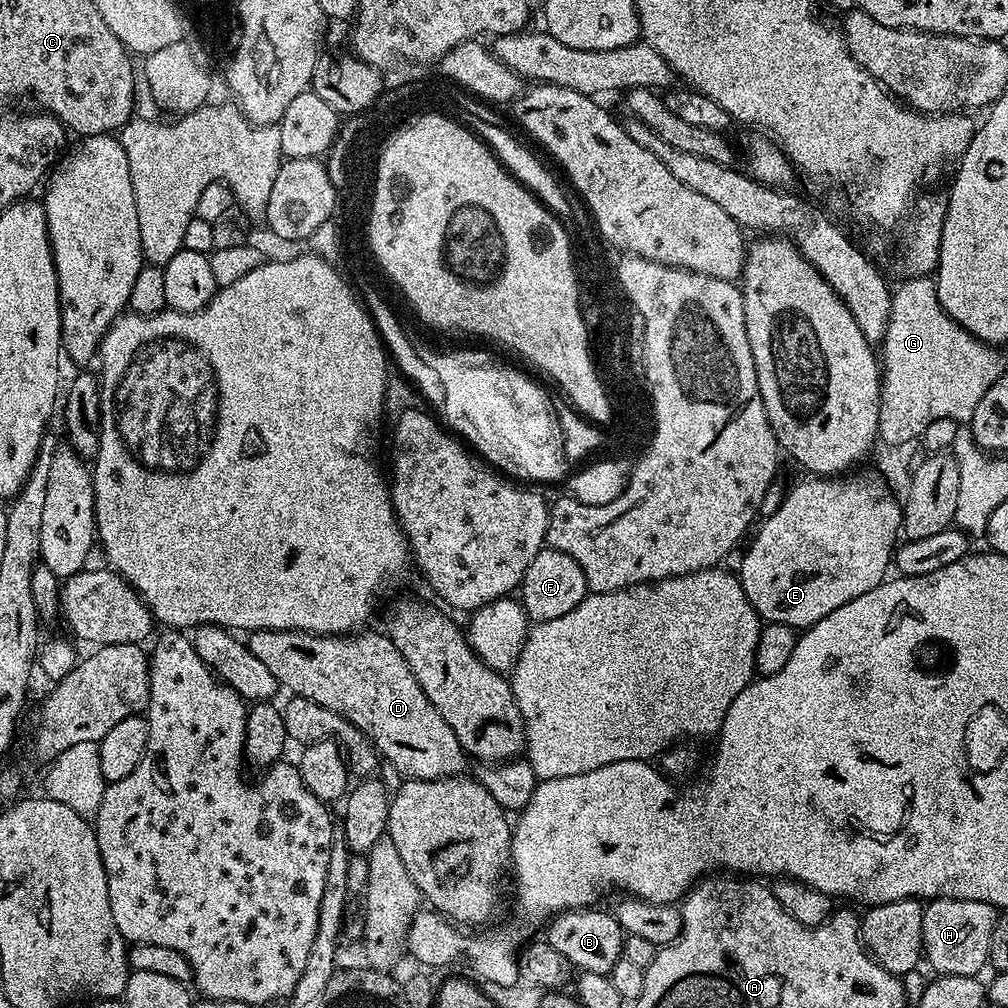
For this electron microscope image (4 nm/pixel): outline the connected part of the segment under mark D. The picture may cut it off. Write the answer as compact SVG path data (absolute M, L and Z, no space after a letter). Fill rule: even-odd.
M258 630L247 633L246 643L250 654L266 665L274 674L277 685L292 696L310 698L326 710L334 710L343 720L349 720L353 728L364 733L373 748L409 780L441 780L443 776L459 776L465 771L466 753L454 730L446 726L446 718L434 710L430 698L418 686L418 678L406 666L406 658L398 654L394 642L383 631L360 630L355 634L342 636L316 636L312 632L291 632L290 630Z

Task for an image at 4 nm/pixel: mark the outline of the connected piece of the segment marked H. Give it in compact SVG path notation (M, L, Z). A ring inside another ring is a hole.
M938 898L924 904L922 914L922 942L924 943L923 959L933 968L933 973L942 976L975 976L981 975L983 968L989 967L990 934L994 934L994 922L997 909L986 902L959 900L958 898Z

